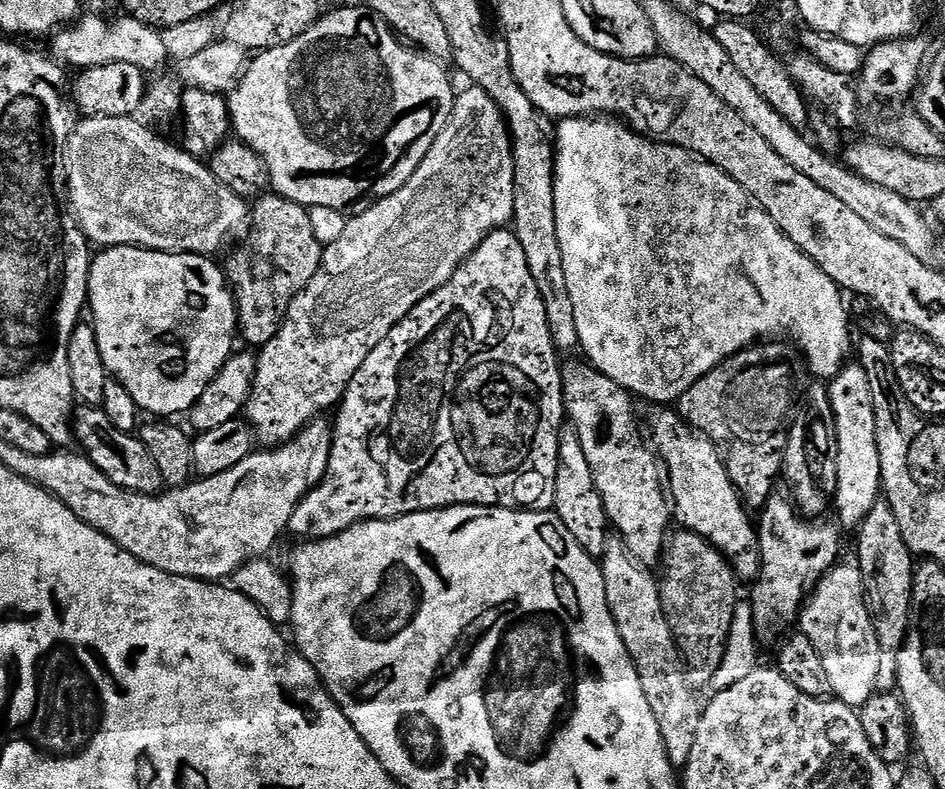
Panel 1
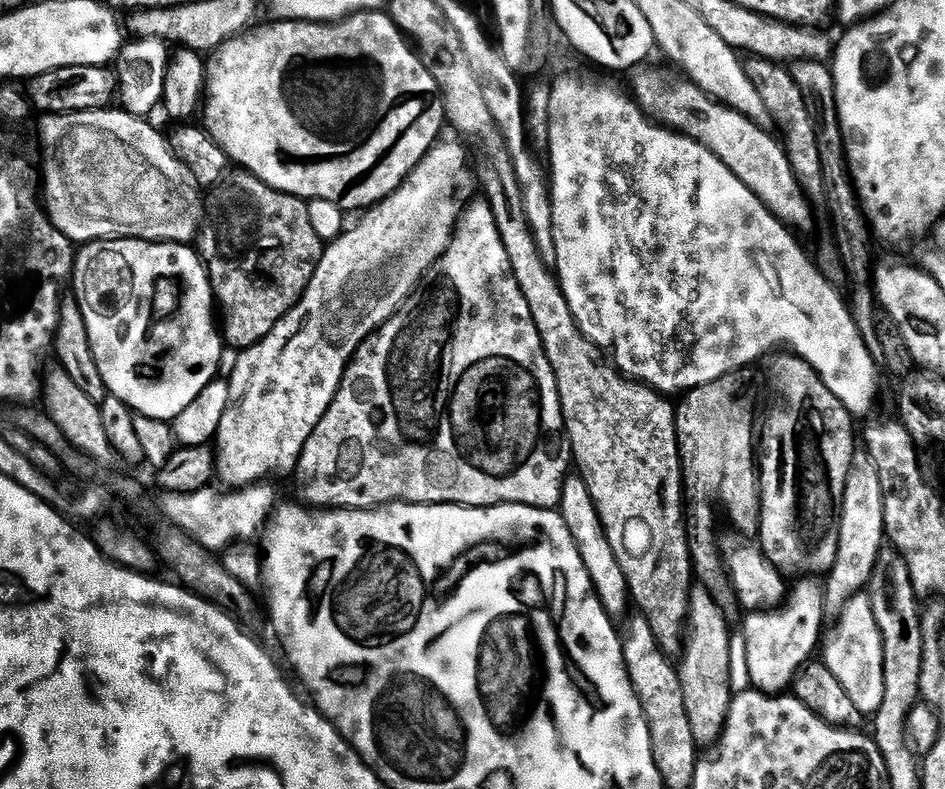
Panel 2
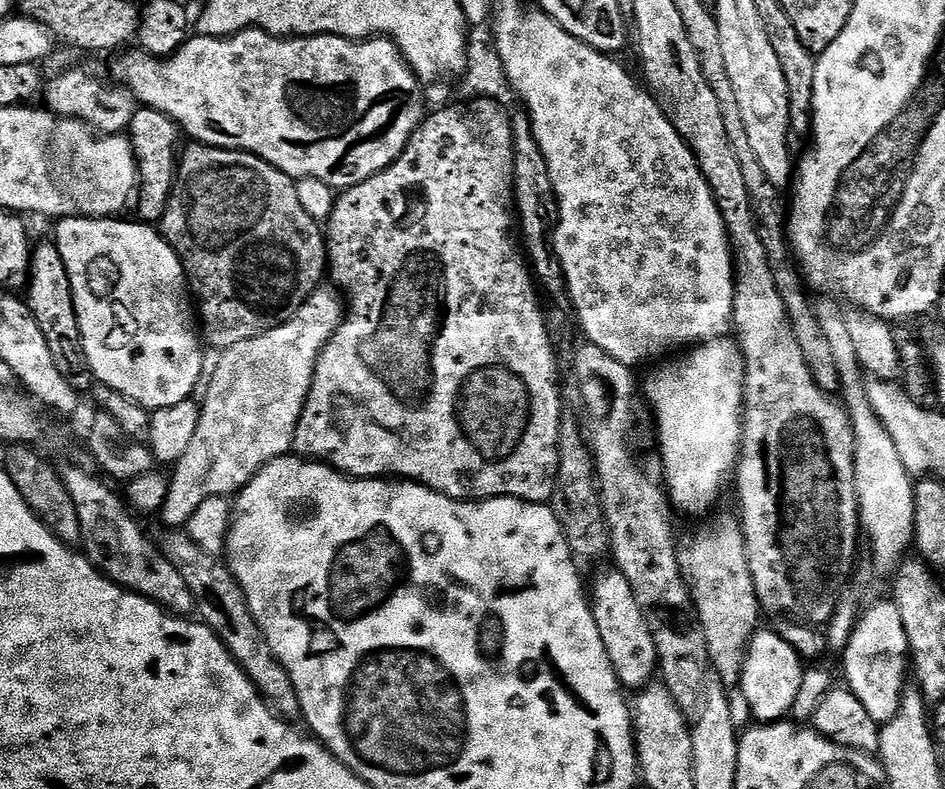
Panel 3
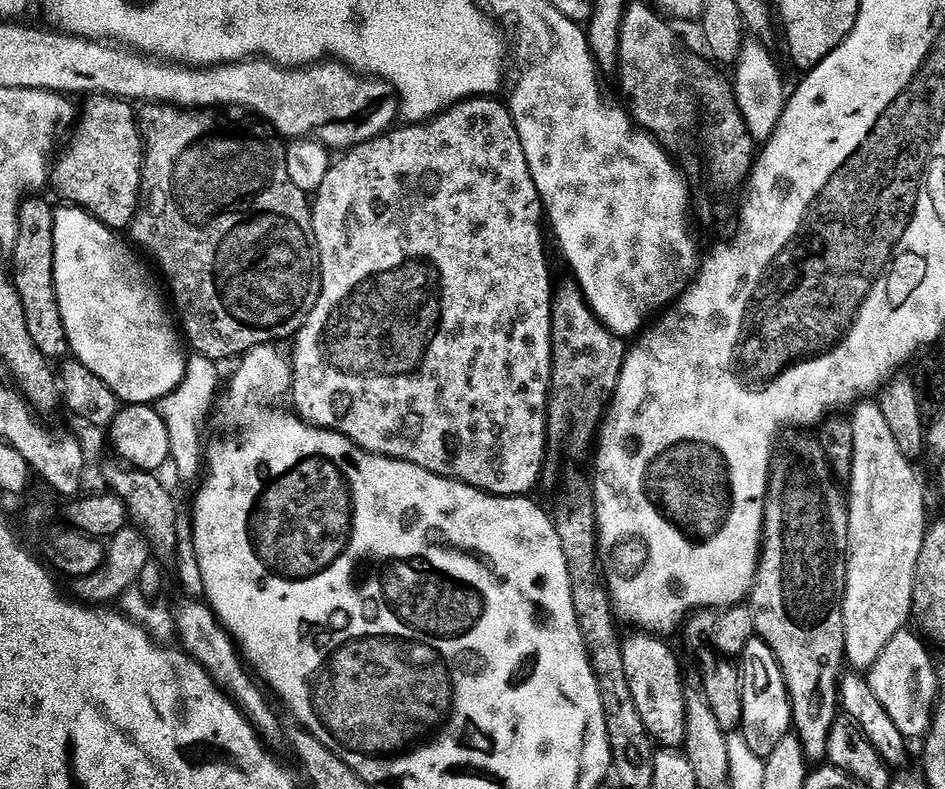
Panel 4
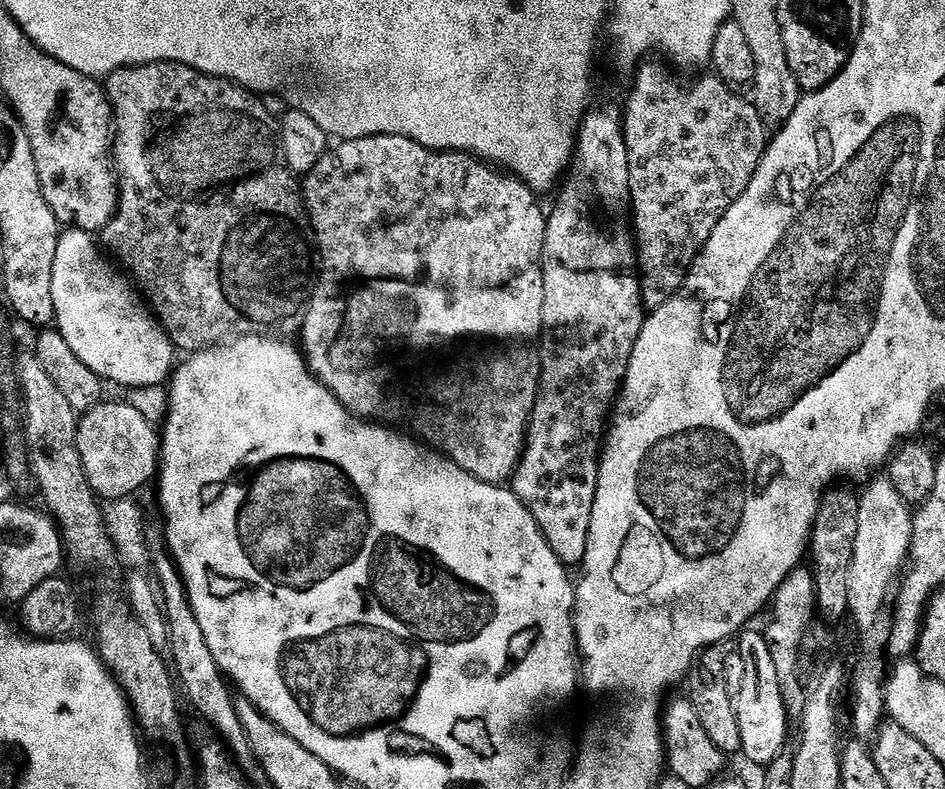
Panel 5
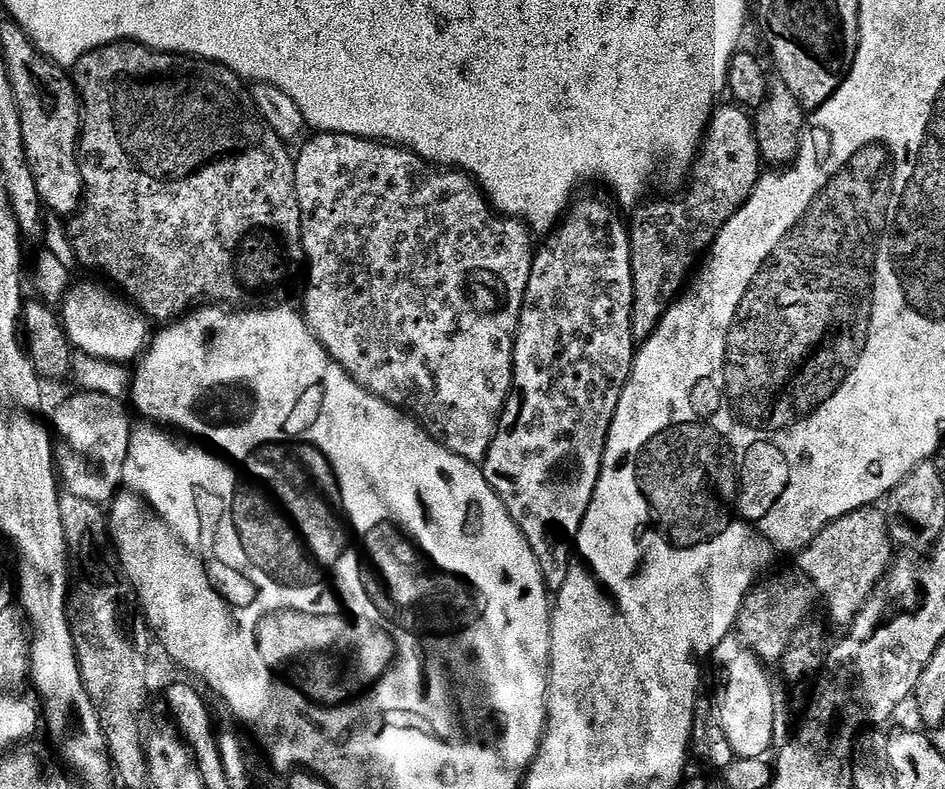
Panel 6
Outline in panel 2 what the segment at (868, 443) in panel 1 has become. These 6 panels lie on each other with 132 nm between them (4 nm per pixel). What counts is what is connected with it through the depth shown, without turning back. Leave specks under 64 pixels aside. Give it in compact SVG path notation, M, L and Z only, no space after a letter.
M855 463L847 478L846 494L843 496L842 522L839 528L838 558L826 578L824 586L824 614L827 619L839 619L854 597L861 595L871 583L876 569L877 558L884 548L884 493L881 478L875 464Z

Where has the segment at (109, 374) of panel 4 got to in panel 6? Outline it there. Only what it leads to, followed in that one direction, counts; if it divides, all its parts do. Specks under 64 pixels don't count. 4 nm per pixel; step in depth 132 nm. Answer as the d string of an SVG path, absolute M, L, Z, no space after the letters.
M77 282L69 287L62 300L62 319L68 340L73 349L95 359L115 362L139 361L150 343L149 317L123 295L117 294L111 287L108 288L103 288L100 284Z

